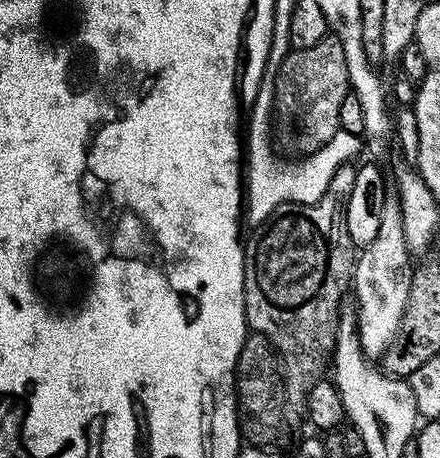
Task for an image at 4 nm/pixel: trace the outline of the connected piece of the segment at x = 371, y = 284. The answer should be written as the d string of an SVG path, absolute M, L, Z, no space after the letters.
M395 197L385 198L382 221L374 241L359 252L356 273L352 277L354 295L356 291L356 335L360 338L360 349L369 360L376 361L384 356L386 349L398 333L402 313L410 293L410 281L414 263L406 245L406 233L402 233L400 201Z

